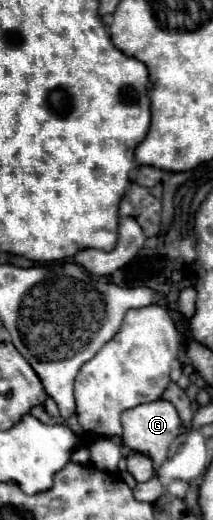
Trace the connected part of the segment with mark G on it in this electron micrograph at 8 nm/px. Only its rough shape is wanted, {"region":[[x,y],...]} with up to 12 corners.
{"region":[[164,399],[124,411],[122,443],[156,473],[182,431]]}

